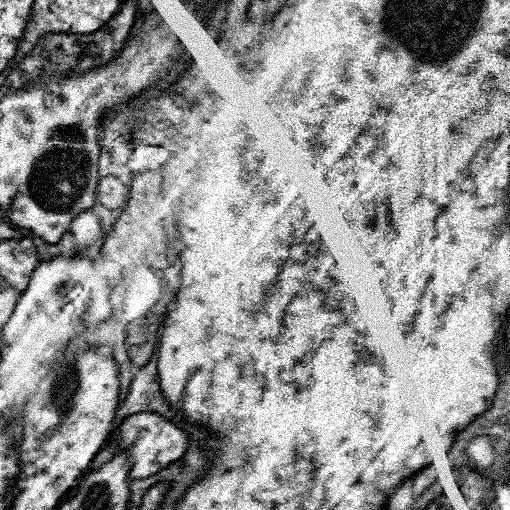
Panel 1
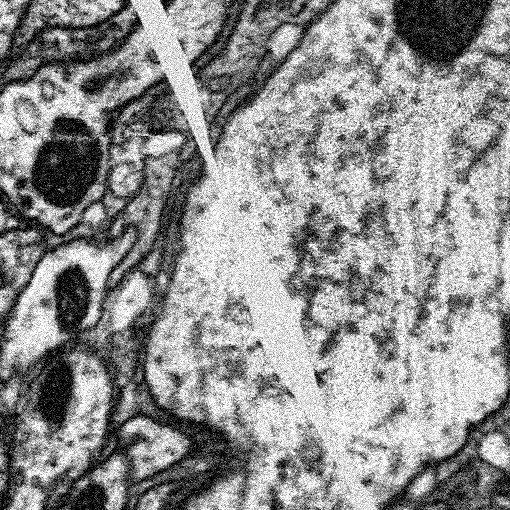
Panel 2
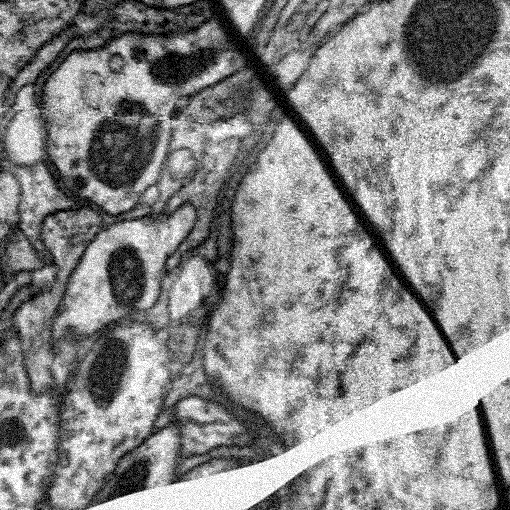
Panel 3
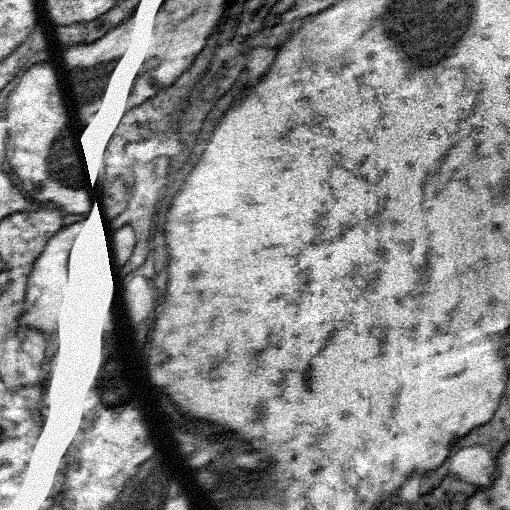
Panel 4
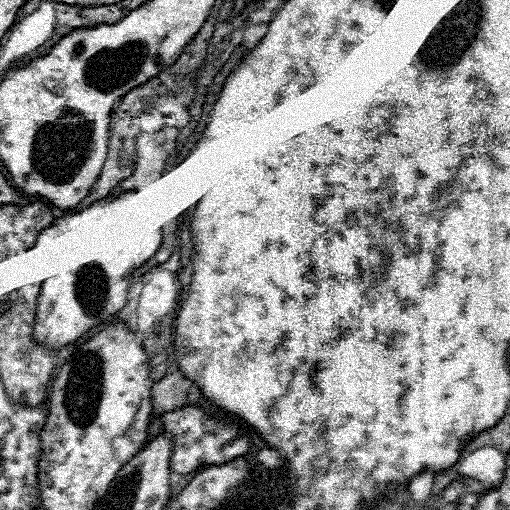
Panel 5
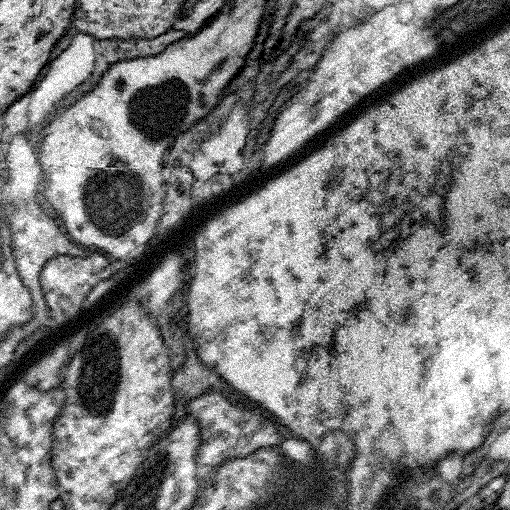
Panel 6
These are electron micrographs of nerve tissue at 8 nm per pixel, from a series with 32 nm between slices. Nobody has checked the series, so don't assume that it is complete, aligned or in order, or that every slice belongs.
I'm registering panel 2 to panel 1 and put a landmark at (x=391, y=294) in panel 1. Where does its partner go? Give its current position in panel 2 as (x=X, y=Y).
(x=393, y=299)

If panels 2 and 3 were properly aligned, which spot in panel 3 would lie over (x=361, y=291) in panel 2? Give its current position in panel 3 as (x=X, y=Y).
(x=388, y=305)

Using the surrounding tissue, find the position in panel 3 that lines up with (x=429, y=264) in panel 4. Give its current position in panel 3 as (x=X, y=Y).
(x=444, y=279)

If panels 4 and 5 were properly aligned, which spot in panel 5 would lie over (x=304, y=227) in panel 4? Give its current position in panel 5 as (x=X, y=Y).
(x=300, y=223)

